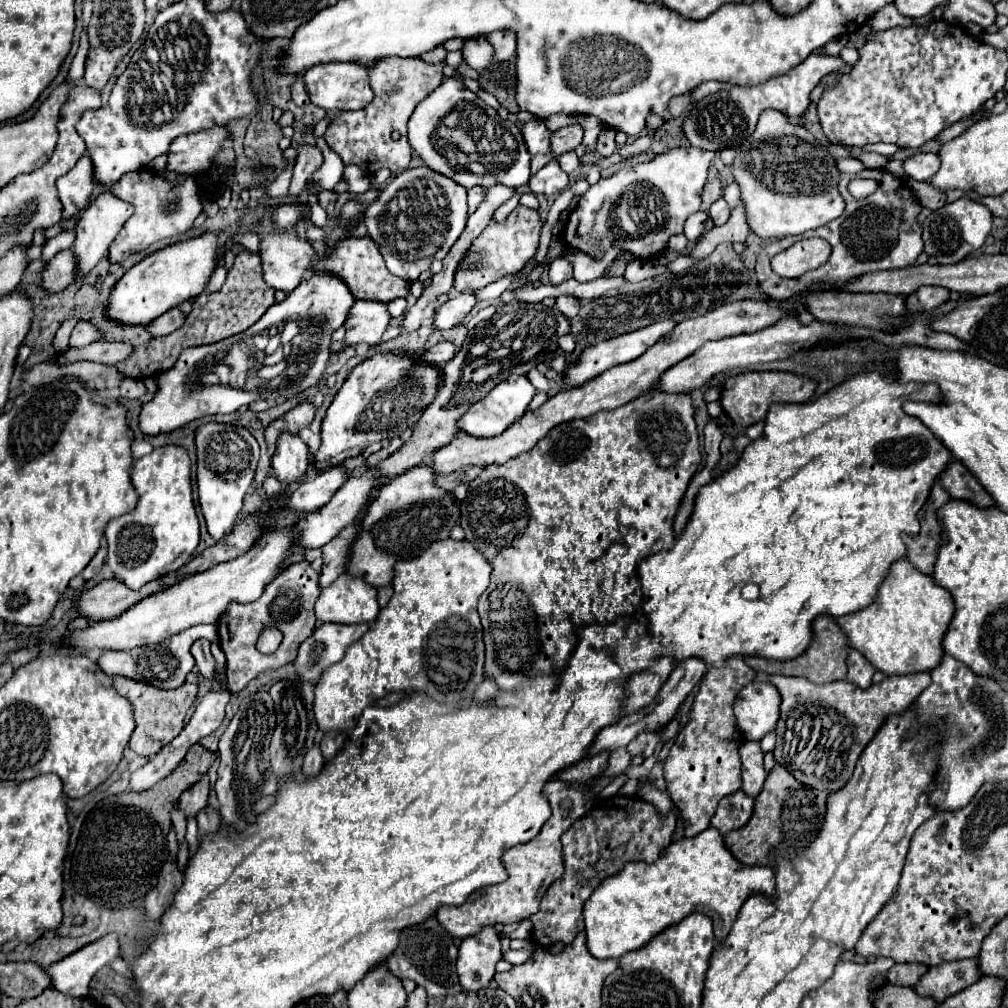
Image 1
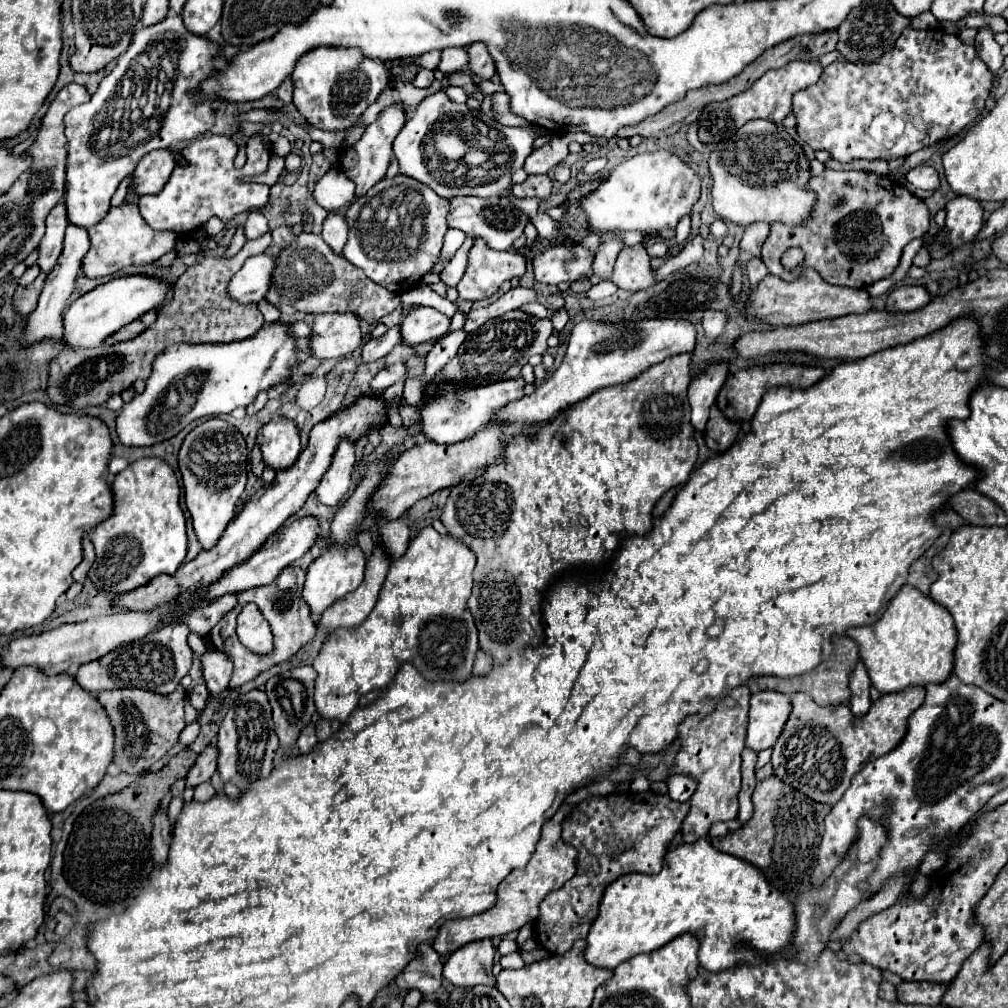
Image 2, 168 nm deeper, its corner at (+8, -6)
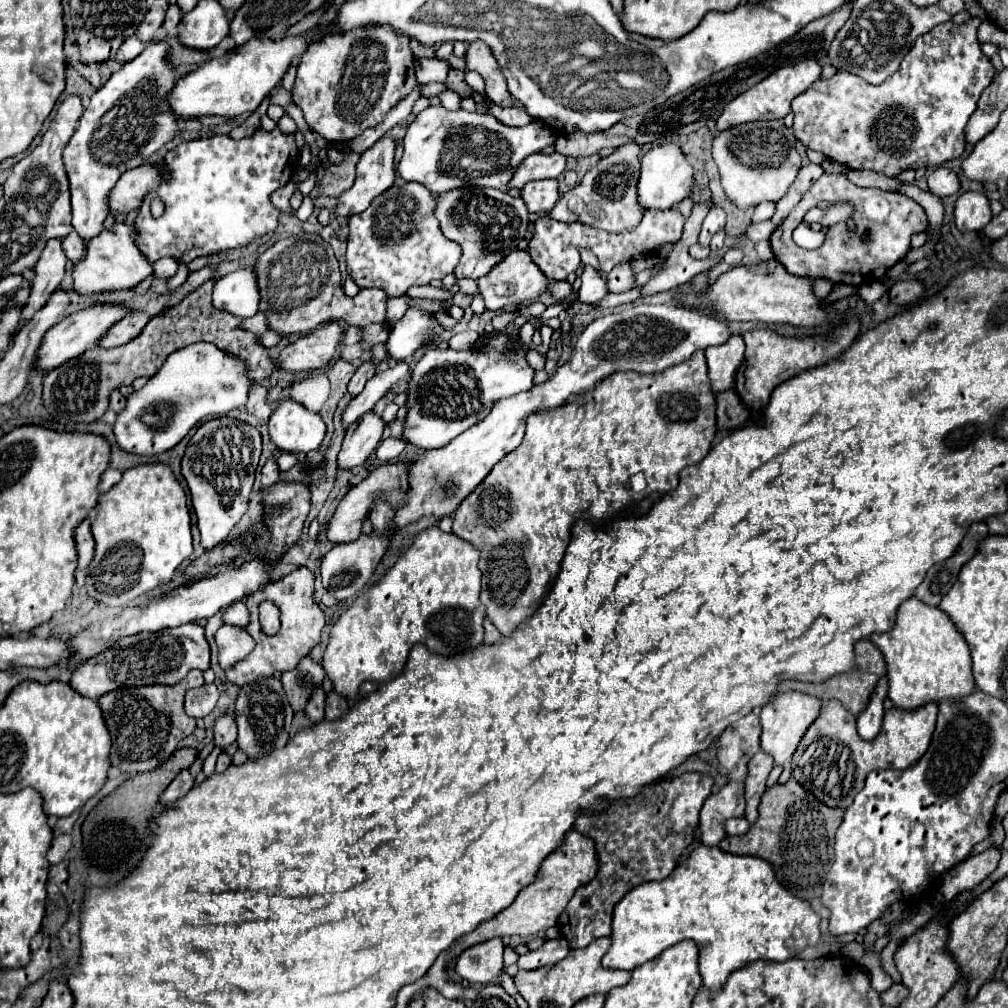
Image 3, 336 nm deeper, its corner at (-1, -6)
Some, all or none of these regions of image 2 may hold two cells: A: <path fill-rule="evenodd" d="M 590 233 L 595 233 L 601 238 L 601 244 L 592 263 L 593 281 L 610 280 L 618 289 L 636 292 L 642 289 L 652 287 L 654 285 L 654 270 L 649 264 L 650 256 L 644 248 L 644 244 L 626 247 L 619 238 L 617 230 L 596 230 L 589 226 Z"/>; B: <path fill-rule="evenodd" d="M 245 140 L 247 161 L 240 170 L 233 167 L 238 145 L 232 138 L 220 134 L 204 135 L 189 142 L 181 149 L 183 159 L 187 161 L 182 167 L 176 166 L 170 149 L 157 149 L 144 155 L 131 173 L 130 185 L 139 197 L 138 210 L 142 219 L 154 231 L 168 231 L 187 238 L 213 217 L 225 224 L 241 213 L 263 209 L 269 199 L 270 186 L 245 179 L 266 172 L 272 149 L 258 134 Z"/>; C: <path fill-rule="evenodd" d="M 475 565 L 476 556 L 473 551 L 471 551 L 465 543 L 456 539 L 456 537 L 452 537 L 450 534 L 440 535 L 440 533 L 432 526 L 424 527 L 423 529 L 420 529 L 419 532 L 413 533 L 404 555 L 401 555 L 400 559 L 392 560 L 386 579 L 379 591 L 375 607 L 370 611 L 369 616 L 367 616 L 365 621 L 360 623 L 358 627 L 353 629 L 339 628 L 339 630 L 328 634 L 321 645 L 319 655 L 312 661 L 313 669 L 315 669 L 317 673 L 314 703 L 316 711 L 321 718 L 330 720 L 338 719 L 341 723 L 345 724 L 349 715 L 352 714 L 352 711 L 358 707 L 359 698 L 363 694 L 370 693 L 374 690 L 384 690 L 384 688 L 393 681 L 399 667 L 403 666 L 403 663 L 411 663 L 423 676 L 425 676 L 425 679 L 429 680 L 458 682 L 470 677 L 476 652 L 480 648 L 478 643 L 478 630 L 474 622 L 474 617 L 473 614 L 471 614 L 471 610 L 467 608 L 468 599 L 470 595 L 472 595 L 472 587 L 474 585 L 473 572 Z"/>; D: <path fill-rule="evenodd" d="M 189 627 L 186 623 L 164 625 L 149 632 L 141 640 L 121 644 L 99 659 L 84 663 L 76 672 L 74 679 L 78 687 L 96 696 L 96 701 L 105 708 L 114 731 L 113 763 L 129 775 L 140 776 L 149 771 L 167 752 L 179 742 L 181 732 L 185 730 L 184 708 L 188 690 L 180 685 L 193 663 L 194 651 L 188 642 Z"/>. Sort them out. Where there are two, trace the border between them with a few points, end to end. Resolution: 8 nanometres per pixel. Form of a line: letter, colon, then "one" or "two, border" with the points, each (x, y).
A: two, border (624, 246), (616, 256), (608, 276), (609, 279)
B: two, border (176, 166), (171, 171), (161, 190), (143, 194), (139, 198)
C: one
D: two, border (179, 685), (168, 693), (126, 687), (101, 690), (95, 695)

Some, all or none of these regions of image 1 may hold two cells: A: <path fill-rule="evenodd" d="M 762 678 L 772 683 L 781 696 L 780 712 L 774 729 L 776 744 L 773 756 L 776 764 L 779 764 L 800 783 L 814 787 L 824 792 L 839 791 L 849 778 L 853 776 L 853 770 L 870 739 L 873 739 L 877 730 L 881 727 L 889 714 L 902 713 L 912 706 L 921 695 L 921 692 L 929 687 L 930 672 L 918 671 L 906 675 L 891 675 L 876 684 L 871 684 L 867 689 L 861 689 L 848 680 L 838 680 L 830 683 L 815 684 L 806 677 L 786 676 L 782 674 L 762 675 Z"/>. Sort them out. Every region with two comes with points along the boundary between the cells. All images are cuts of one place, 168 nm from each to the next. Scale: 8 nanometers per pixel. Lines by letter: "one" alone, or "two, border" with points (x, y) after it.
A: one

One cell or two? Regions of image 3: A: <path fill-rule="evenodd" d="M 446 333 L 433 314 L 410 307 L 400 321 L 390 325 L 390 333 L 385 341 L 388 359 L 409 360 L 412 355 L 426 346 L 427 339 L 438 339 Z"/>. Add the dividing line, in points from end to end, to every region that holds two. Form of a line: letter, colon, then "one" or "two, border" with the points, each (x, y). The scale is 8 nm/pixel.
A: one

